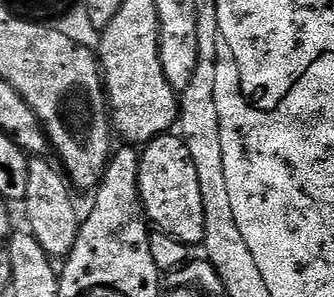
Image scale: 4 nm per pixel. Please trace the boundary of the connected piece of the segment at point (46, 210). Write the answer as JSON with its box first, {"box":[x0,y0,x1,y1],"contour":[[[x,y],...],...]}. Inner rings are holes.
{"box":[23,158,81,258],"contour":[[[33,158],[29,161],[29,189],[23,201],[23,207],[29,211],[27,228],[34,238],[39,240],[40,246],[43,246],[49,256],[64,258],[75,246],[75,240],[81,229],[77,204],[73,201],[74,189],[66,173],[56,163],[53,165],[51,161],[41,159],[45,158]]]}

